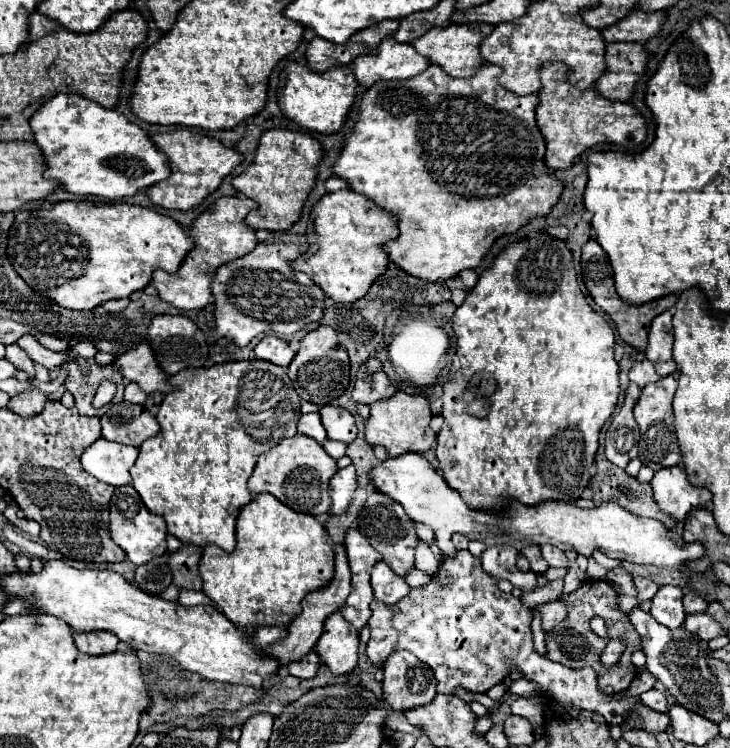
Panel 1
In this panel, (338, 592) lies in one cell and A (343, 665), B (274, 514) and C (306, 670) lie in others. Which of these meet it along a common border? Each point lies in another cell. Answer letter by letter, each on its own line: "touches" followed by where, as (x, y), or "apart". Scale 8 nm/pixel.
A: touches (323, 626)
B: touches (316, 589)
C: touches (300, 657)

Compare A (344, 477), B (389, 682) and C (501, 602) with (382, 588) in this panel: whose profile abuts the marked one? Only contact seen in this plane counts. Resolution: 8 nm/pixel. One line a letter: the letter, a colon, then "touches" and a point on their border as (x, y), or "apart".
A: apart
B: apart
C: touches (394, 603)

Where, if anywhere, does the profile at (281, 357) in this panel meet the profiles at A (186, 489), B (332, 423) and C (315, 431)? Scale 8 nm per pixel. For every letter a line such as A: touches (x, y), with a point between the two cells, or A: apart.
A: touches (269, 361)
B: apart
C: apart

